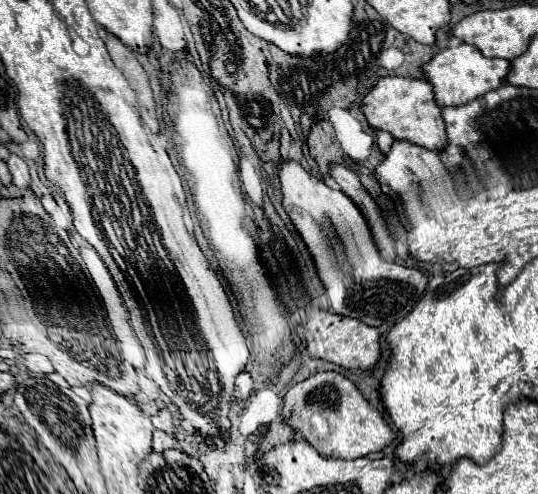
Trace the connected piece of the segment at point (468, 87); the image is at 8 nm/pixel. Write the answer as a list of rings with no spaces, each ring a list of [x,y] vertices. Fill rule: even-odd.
[[[451,38],[451,47],[435,54],[429,62],[421,66],[423,78],[433,86],[435,102],[443,106],[461,106],[467,104],[479,96],[483,96],[489,90],[495,90],[503,86],[503,78],[509,70],[509,60],[501,58],[485,58],[475,46],[469,46],[458,38]]]

